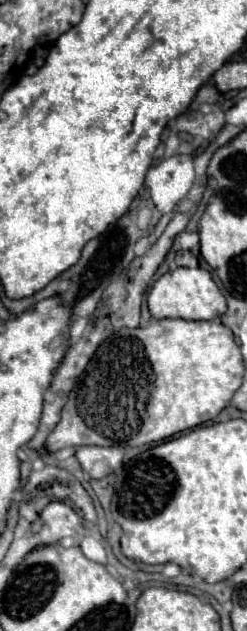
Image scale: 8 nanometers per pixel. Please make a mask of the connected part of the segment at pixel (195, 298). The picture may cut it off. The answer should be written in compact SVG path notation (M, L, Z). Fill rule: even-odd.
M175 268L163 274L147 296L153 318L183 318L183 320L213 320L227 310L227 302L205 268Z

